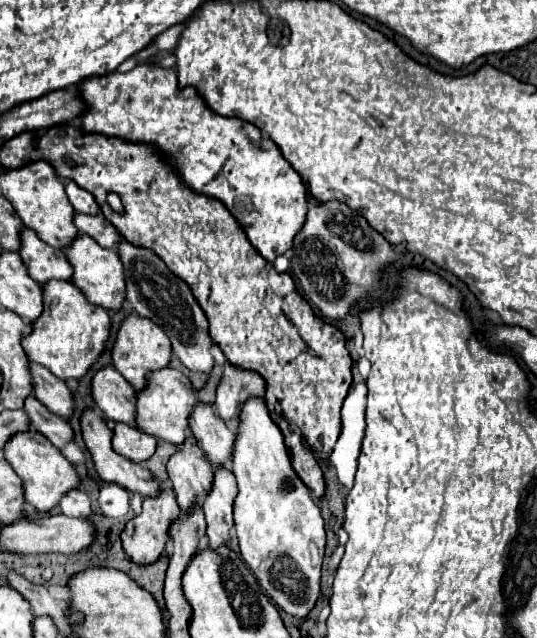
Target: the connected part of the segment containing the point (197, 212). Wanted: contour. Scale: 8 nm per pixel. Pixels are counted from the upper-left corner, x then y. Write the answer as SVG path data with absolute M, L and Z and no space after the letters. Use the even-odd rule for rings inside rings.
M64 124L54 126L38 138L38 154L32 160L50 162L60 178L70 178L78 182L80 188L94 194L104 216L116 226L116 230L136 246L146 246L156 252L166 266L178 274L196 296L200 308L210 322L210 336L222 348L226 358L238 368L258 370L266 380L266 406L274 420L286 418L304 442L312 450L320 450L326 460L340 436L340 408L350 388L350 354L344 346L344 334L332 324L320 320L310 304L298 294L294 280L288 272L278 274L274 266L254 250L248 242L242 226L232 218L232 214L216 198L200 196L192 192L176 176L168 164L162 162L160 154L152 146L128 144L120 140L96 138L96 134L80 134L76 126ZM106 192L116 192L122 200L124 210L114 212L106 202Z

